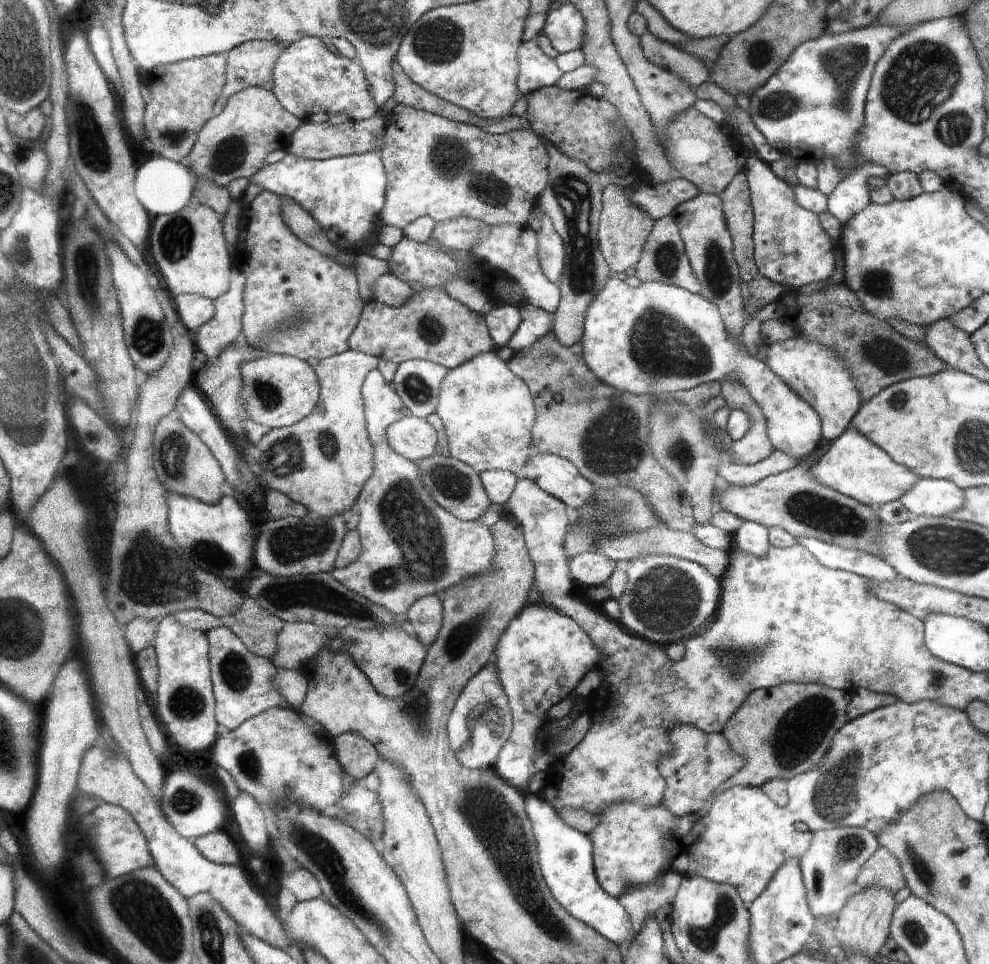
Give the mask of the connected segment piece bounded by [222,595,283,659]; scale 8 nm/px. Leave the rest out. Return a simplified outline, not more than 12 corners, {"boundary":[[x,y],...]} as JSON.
{"boundary":[[246,595],[223,625],[272,659],[283,621]]}

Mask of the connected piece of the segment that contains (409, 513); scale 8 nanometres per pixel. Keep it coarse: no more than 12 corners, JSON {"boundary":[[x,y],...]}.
{"boundary":[[362,394],[375,470],[343,586],[405,616],[491,570],[490,527],[458,519],[387,442],[403,403]]}

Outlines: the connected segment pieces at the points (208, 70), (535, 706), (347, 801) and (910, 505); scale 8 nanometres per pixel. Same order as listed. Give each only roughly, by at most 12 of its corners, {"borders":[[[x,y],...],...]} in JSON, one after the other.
{"borders":[[[227,54],[158,73],[147,154],[191,155],[227,83]],[[542,602],[503,634],[496,667],[514,712],[496,770],[516,790],[538,756],[548,710],[604,650]],[[356,782],[326,815],[375,845],[386,830],[377,792]],[[920,477],[899,502],[916,517],[949,517],[965,490]]]}

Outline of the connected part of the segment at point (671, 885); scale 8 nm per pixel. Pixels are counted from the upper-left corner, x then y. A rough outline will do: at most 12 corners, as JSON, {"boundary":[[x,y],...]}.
{"boundary":[[664,874],[620,898],[636,935],[658,910],[675,901],[683,878]]}

